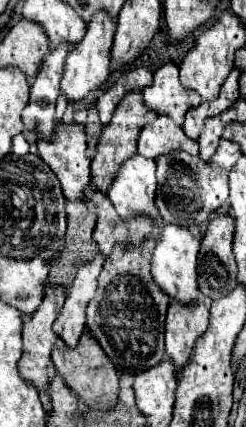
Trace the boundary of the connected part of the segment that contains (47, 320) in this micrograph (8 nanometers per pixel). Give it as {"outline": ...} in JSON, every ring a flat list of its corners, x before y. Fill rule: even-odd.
{"outline":[[47,283,45,285,45,295,43,295,43,301,41,305,37,307,37,311,27,317,23,321,23,355,19,359,19,373,29,381,33,383,39,391,47,391,47,383,49,383,49,361,51,361,51,351,53,347,63,347,63,339,53,331,53,321,55,321,55,315,59,313,59,307,63,305,63,285,51,285]]}

